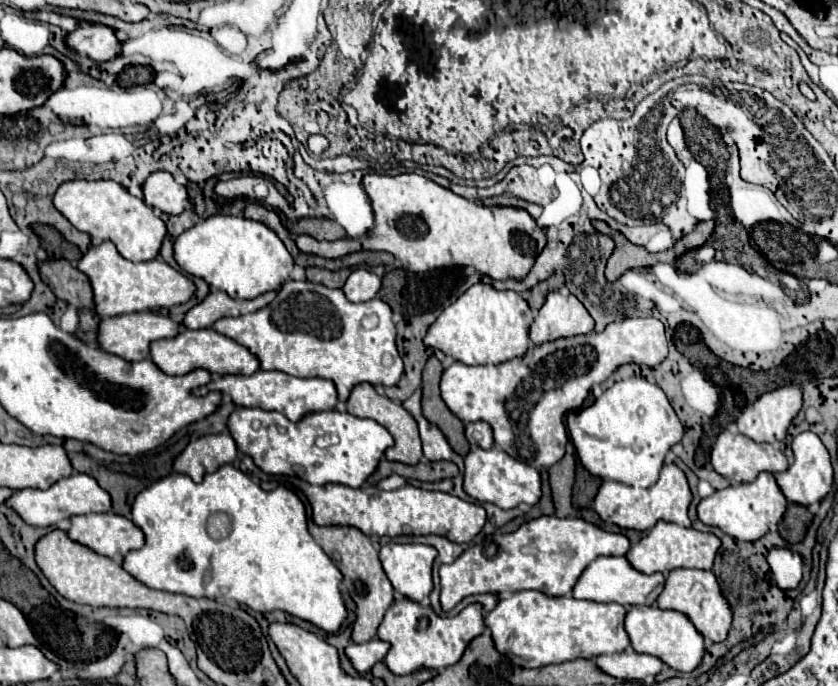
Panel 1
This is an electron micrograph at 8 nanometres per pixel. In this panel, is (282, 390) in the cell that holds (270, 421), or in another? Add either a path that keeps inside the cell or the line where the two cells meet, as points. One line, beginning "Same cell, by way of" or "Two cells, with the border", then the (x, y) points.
Two cells, with the border (236, 407), (262, 408), (263, 410), (281, 412), (281, 414), (284, 414), (294, 423), (297, 423), (309, 412), (334, 410), (338, 407)

